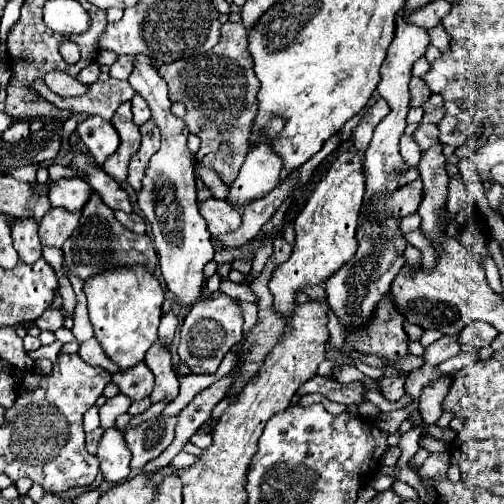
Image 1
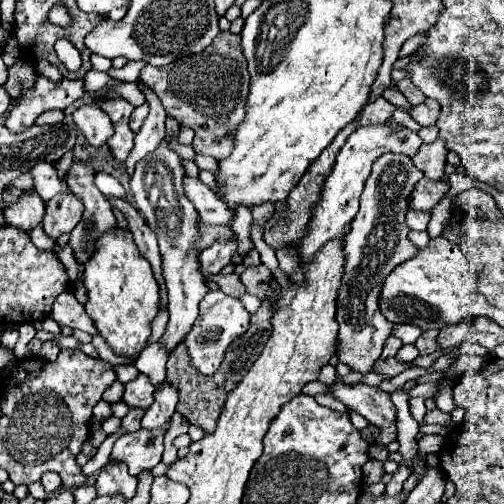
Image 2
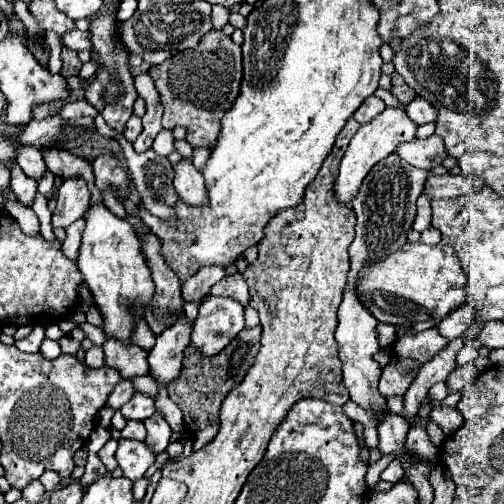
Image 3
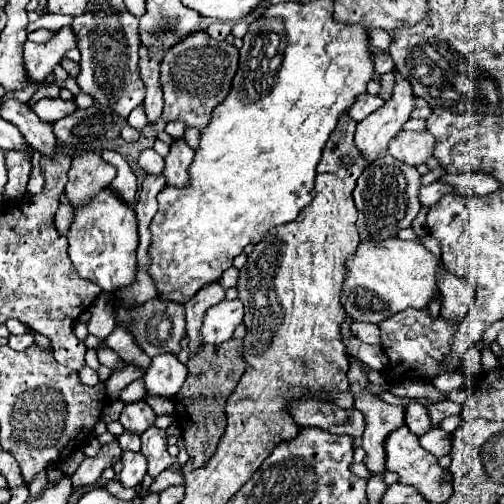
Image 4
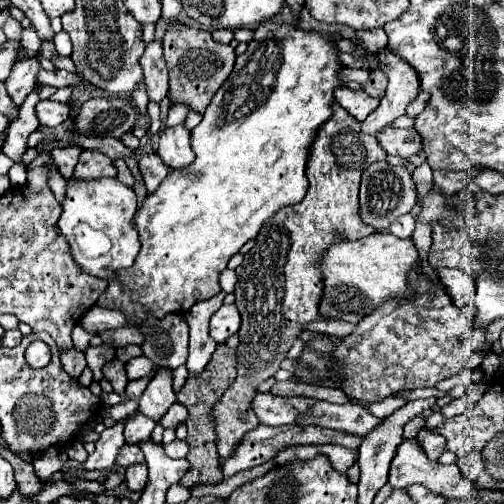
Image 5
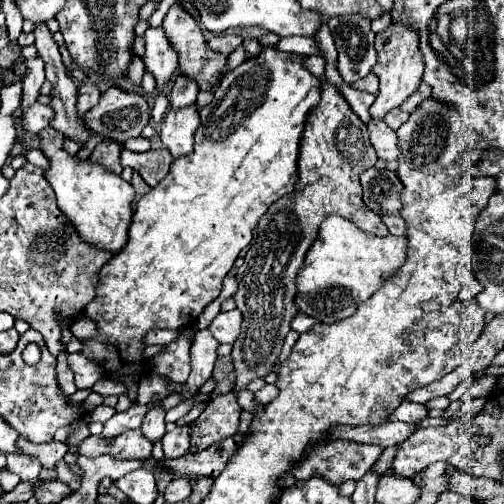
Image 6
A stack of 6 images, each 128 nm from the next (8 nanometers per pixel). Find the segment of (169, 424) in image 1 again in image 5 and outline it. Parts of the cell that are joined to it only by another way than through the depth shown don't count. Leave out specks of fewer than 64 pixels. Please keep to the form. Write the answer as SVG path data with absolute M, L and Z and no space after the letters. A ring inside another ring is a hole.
M132 464L126 468L126 486L130 492L142 492L146 488L148 482L148 472L144 468L144 464Z

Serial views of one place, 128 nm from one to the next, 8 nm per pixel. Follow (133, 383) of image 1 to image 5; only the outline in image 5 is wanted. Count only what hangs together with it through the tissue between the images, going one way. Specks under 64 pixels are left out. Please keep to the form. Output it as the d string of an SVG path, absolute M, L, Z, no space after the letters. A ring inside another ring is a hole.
M140 412L132 414L128 424L124 426L124 438L126 444L142 444L150 438L150 432L154 430L152 420L148 420L146 416L140 416Z

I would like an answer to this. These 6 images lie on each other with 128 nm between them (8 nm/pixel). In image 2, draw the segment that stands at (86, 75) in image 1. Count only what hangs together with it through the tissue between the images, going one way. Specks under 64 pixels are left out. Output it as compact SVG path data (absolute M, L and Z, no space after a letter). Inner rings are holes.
M38 74L32 88L22 90L20 98L12 106L6 116L6 128L12 132L22 132L30 128L30 124L48 108L68 108L84 94L82 80L62 78L60 82L52 82L46 76Z

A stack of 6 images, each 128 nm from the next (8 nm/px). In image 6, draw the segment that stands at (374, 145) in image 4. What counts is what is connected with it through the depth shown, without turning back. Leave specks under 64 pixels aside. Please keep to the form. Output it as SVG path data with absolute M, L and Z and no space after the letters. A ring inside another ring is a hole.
M390 24L384 32L376 34L376 52L378 52L378 62L372 68L372 72L378 76L380 80L380 92L376 96L376 102L370 106L370 114L372 118L384 118L384 114L392 108L398 108L408 94L412 94L420 80L422 80L422 72L424 72L424 58L418 50L418 34L414 28L408 28L406 24Z

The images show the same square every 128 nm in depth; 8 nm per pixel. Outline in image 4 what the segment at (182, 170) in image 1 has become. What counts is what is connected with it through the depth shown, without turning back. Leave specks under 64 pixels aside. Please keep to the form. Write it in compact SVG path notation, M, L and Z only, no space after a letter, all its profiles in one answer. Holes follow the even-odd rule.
M144 150L140 154L140 160L138 164L144 168L144 172L148 174L162 174L162 168L164 168L164 158L156 152L156 150ZM160 354L156 356L156 360L152 360L150 368L144 374L146 392L152 396L164 396L174 400L186 380L186 372L186 366L180 364L176 356Z

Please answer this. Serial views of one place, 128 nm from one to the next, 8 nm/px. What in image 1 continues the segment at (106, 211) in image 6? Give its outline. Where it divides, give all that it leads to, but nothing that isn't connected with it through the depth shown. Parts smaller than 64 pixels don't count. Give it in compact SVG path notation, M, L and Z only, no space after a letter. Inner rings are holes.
M122 266L100 272L84 282L88 298L88 314L94 326L96 340L120 370L132 368L144 360L148 348L158 340L158 324L162 316L164 290L158 278L146 266Z

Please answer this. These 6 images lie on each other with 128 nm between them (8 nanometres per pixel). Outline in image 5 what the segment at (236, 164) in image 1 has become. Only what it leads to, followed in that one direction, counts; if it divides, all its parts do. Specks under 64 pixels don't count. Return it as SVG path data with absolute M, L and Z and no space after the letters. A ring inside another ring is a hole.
M172 22L166 26L166 34L162 38L164 46L164 58L170 70L170 98L172 102L186 102L190 110L204 112L210 104L212 96L218 92L218 88L224 84L224 80L230 76L234 68L234 48L224 46L212 40L210 32L184 26L178 22Z

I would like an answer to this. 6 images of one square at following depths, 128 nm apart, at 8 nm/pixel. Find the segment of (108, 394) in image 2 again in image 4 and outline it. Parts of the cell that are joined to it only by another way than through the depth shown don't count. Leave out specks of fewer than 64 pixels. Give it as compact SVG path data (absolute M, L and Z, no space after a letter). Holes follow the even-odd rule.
M138 378L138 380L134 380L132 384L128 384L128 386L122 390L120 400L122 400L122 402L126 402L126 404L130 404L130 402L136 402L136 400L142 400L144 396L146 396L144 380L142 380L142 378Z

